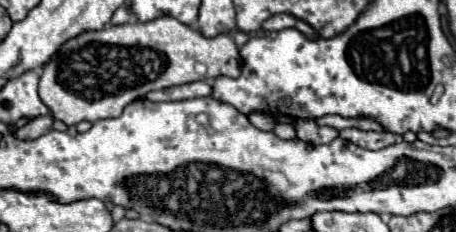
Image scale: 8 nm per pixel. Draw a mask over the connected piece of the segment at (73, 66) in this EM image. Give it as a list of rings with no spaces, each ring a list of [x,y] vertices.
[[[159,17],[147,23],[125,23],[125,25],[107,25],[99,31],[81,33],[75,39],[69,39],[59,47],[55,57],[43,67],[39,81],[39,97],[49,107],[53,119],[63,121],[65,125],[77,125],[79,121],[97,121],[107,117],[119,117],[121,111],[145,93],[155,89],[167,89],[173,85],[183,85],[195,81],[195,63],[207,65],[207,79],[215,77],[239,77],[241,75],[241,55],[231,35],[217,35],[213,39],[203,37],[199,31],[183,25],[175,17]]]

